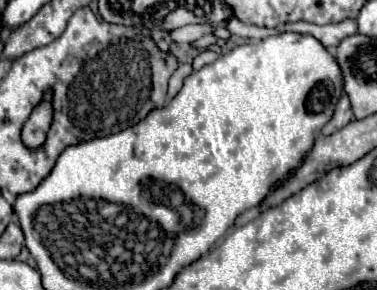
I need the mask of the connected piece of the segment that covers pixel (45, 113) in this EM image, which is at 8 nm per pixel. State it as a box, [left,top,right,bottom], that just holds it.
[22,91,52,151]

